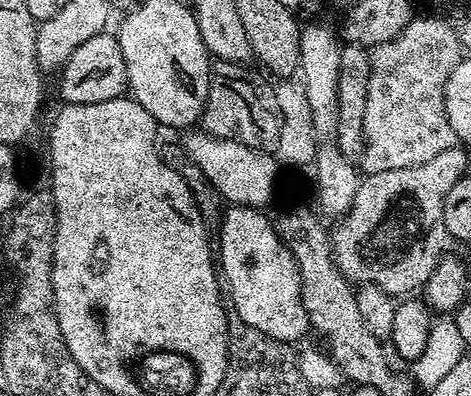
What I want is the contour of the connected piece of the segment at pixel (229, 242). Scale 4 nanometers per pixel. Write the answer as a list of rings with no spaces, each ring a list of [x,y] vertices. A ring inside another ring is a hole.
[[[234,205],[223,210],[218,234],[218,265],[227,292],[228,289],[232,292],[235,316],[250,327],[269,335],[293,333],[300,337],[309,331],[308,306],[304,300],[300,269],[296,266],[292,250],[277,233],[273,218],[268,218],[259,208]]]

